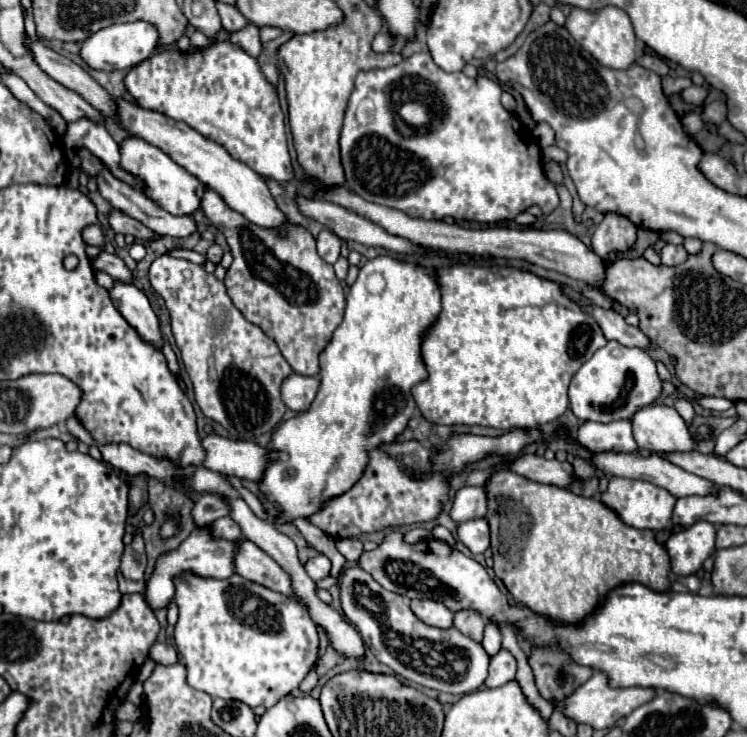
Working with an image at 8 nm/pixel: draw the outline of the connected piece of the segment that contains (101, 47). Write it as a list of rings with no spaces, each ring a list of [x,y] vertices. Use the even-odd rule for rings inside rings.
[[[132,22],[132,24],[114,24],[108,28],[98,30],[96,34],[88,36],[80,42],[80,58],[94,70],[112,72],[112,70],[126,70],[134,68],[136,64],[144,62],[156,52],[156,28],[148,22]]]

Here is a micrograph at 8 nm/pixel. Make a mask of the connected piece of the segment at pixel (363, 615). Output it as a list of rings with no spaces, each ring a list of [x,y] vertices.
[[[350,568],[340,574],[340,602],[346,618],[360,630],[370,652],[396,674],[426,688],[450,694],[468,694],[484,684],[490,656],[480,642],[464,636],[454,626],[442,630],[424,624],[410,612],[410,604],[404,596],[382,588],[362,568]]]

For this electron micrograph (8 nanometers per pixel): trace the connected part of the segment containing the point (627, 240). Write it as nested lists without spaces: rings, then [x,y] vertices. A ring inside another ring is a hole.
[[[604,214],[592,236],[592,250],[596,254],[626,252],[636,242],[636,226],[620,214]]]

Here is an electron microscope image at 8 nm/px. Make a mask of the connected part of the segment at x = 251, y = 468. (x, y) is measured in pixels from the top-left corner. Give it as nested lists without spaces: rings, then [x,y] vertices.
[[[216,434],[206,436],[202,444],[206,448],[204,466],[208,470],[234,474],[252,482],[260,482],[264,478],[266,468],[272,462],[284,458],[284,452],[274,450],[270,446],[260,446],[250,440],[230,440]]]

